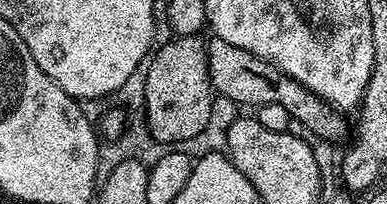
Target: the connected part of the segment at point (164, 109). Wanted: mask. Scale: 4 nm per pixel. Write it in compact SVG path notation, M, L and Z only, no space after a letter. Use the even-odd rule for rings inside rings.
M176 36L171 39L161 48L159 45L146 64L144 122L157 144L184 146L206 130L214 103L214 89L208 69L208 45L205 37Z

